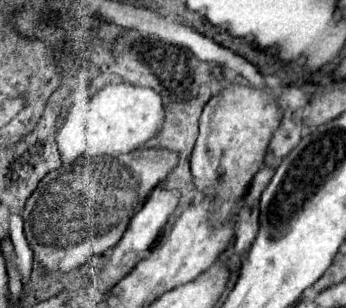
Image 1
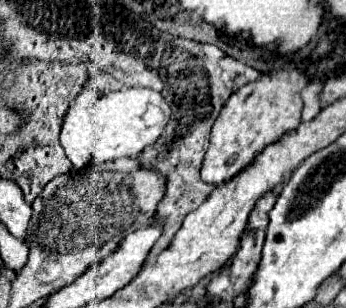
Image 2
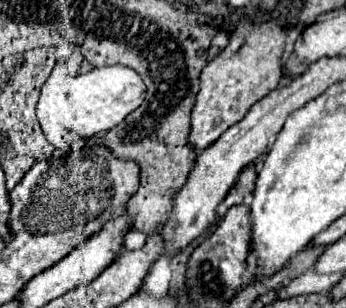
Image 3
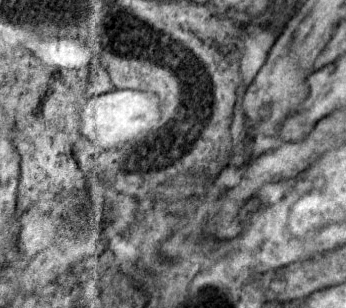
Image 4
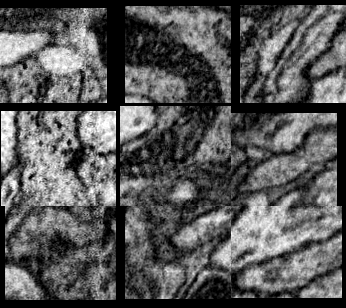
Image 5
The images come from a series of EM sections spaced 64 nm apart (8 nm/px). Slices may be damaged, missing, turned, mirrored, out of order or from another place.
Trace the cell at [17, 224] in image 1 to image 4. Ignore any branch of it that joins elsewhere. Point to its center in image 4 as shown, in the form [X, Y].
[6, 167]

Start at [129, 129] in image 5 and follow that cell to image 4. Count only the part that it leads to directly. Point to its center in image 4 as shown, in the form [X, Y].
[118, 117]

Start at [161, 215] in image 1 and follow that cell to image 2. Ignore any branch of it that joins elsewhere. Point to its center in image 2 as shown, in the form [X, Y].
[100, 281]

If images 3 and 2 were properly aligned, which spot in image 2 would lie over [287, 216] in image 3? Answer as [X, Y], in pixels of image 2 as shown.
[302, 250]

